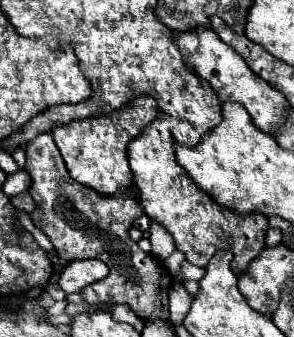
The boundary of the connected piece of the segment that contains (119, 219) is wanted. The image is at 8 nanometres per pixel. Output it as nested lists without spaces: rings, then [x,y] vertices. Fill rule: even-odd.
[[[40,133],[26,145],[26,171],[32,177],[30,195],[40,211],[32,213],[32,221],[54,243],[58,257],[64,261],[74,259],[100,259],[110,267],[110,275],[100,283],[94,283],[82,291],[90,303],[114,301],[130,305],[136,315],[146,321],[168,321],[168,291],[172,277],[166,275],[164,265],[148,253],[144,253],[136,241],[130,239],[132,223],[144,215],[136,189],[130,193],[102,195],[86,185],[80,185],[68,175],[66,163],[50,133]]]

